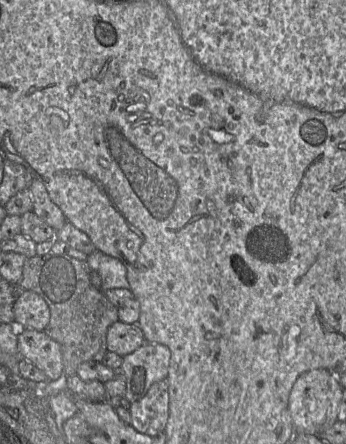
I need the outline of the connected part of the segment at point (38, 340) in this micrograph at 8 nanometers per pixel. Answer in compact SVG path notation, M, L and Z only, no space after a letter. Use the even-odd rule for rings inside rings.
M19 328L17 344L20 356L43 371L49 380L57 380L64 373L60 345L45 331Z

